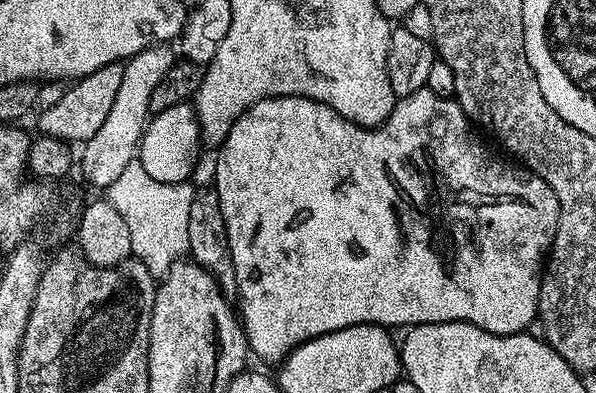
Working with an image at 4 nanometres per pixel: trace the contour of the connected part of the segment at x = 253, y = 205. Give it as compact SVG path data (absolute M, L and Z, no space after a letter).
M420 88L415 94L400 97L394 103L384 124L363 128L343 118L331 106L306 96L271 96L255 102L229 127L227 138L220 144L217 156L217 184L223 222L227 222L227 238L231 242L231 258L235 266L236 295L241 296L239 319L249 339L249 350L254 357L280 362L306 340L313 340L335 330L356 324L442 324L467 322L491 334L510 336L525 332L528 324L538 319L537 303L541 289L543 265L553 247L557 225L561 222L559 198L536 174L516 163L504 164L492 156L483 145L473 145L469 133L470 121L456 99L437 96L430 88Z

